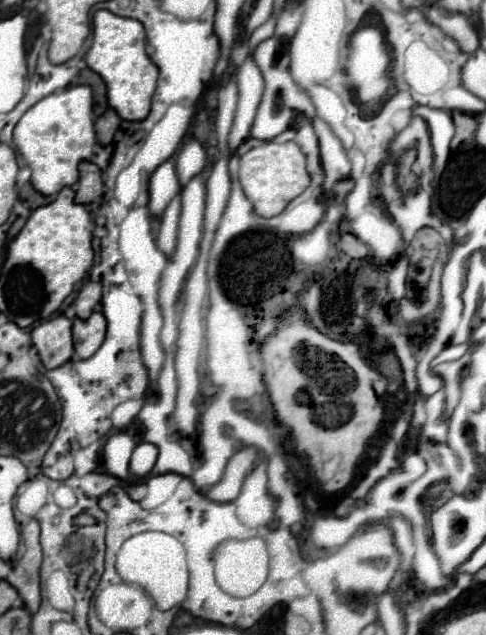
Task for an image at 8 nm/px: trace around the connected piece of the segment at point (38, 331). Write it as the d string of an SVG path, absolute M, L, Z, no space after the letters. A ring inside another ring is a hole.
M63 315L37 325L31 331L31 341L45 369L55 369L73 357L71 321Z

